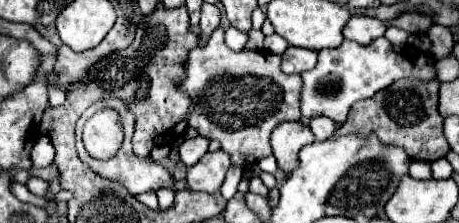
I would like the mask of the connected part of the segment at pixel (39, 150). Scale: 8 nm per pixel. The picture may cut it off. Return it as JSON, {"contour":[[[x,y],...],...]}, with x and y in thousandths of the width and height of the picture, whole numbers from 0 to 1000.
{"contour":[[[87,610],[70,664],[74,744],[109,744],[118,717],[118,655],[105,610]]]}

